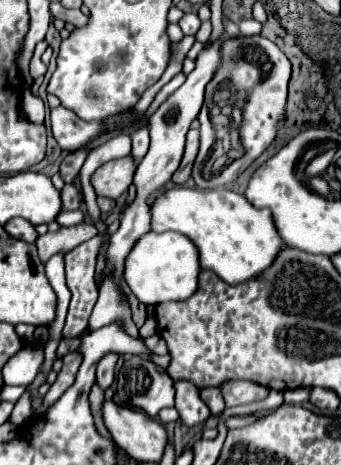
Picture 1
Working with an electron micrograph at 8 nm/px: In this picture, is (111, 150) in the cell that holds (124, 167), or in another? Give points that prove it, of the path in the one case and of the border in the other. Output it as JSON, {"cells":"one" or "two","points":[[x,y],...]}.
{"cells":"two","points":[[97,196],[92,185],[94,172],[100,166],[106,164],[106,162],[110,162],[110,160],[117,160],[118,158],[131,155]]}

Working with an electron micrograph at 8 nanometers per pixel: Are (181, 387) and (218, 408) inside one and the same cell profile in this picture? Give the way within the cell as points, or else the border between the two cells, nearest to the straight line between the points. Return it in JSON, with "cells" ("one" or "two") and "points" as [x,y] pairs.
{"cells":"two","points":[[201,391],[201,399],[208,405],[211,415]]}

